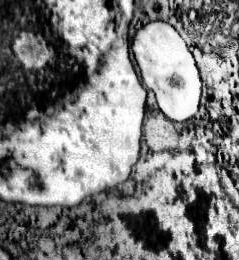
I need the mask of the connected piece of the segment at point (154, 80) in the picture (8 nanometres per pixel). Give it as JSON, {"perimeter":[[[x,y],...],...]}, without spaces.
{"perimeter":[[[161,20],[149,22],[137,30],[131,50],[133,50],[133,56],[141,70],[143,84],[145,84],[145,88],[153,90],[159,110],[173,122],[191,120],[199,110],[203,82],[201,82],[199,70],[195,66],[193,54],[189,52],[187,44],[179,36],[179,32],[169,22],[161,22]]]}

